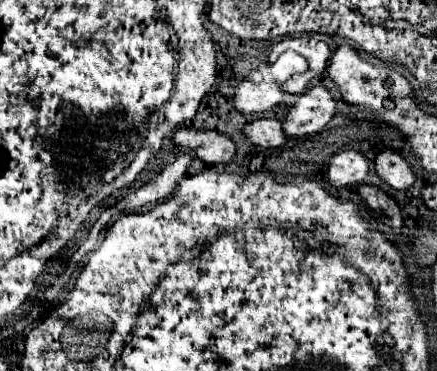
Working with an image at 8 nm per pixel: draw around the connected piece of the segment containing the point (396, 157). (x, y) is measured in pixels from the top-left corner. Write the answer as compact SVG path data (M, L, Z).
M385 148L377 156L375 170L393 190L405 190L405 188L409 188L411 184L415 184L419 180L415 170L411 168L411 164L405 162L401 152L397 152L393 148Z

